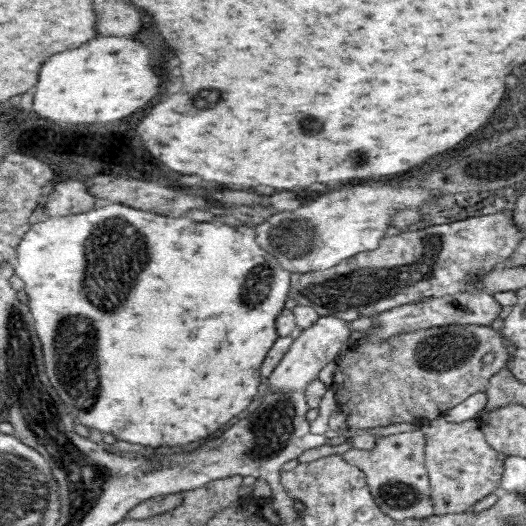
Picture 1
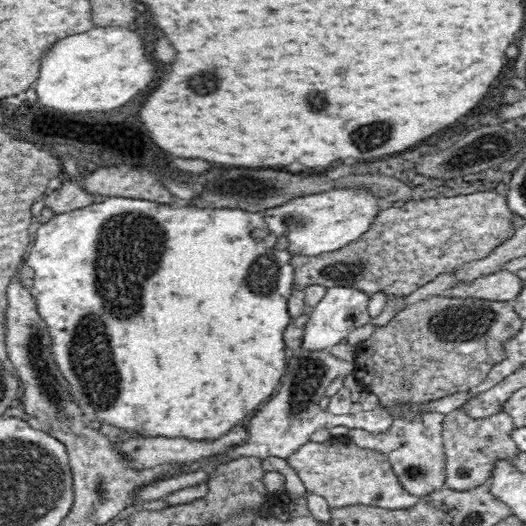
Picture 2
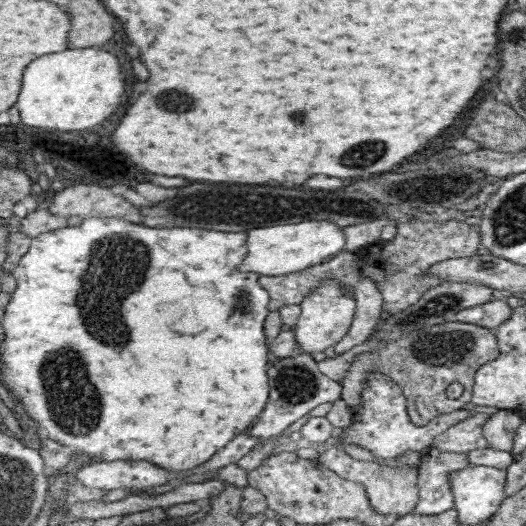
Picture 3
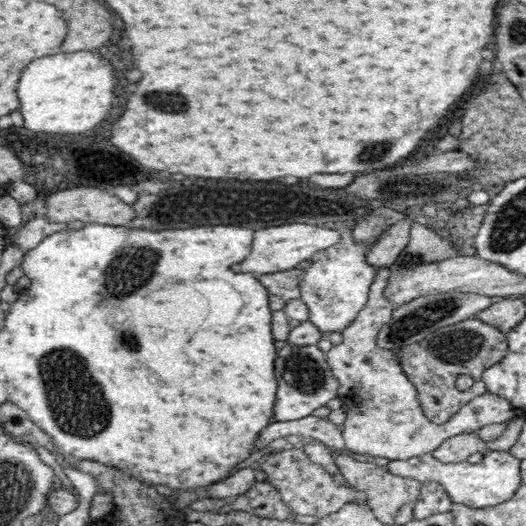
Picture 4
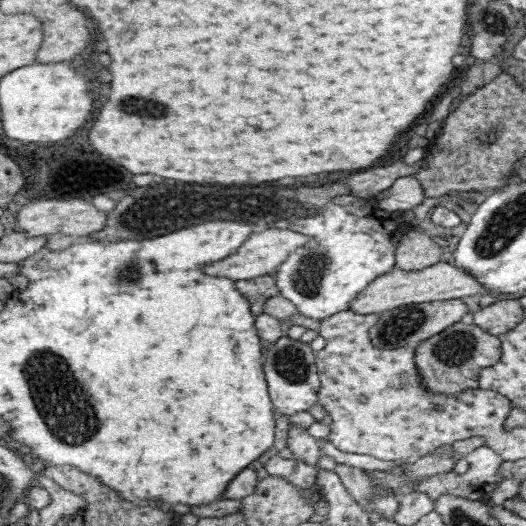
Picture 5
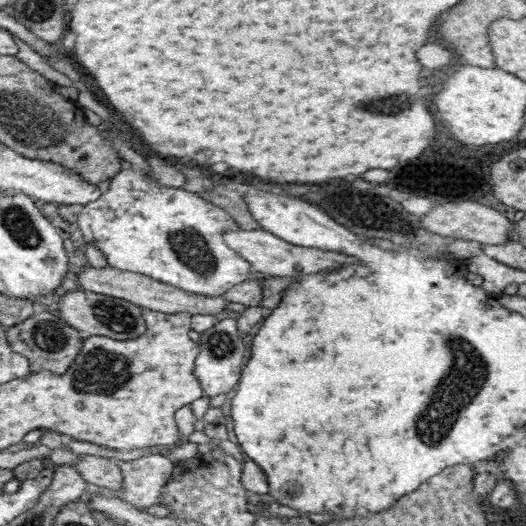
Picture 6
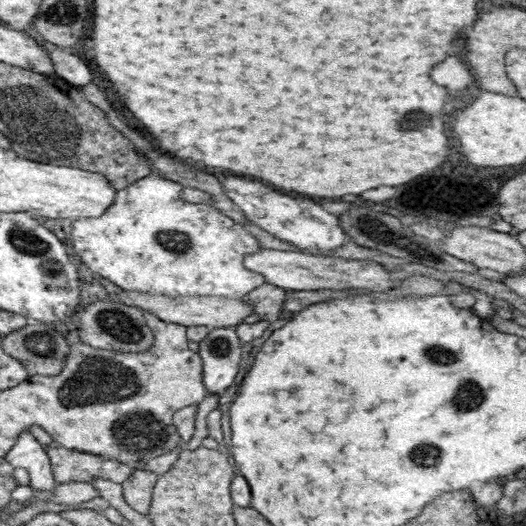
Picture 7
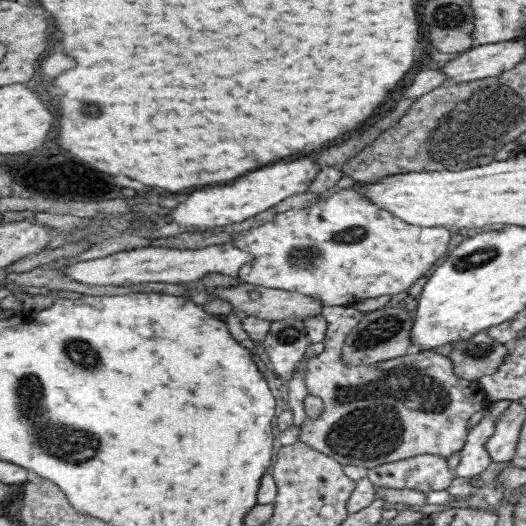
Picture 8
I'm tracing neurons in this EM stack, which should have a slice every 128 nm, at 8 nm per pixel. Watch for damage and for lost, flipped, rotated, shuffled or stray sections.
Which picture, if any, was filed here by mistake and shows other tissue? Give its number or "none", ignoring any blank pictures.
none

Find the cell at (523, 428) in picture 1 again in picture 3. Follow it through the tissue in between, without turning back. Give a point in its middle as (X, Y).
(500, 432)

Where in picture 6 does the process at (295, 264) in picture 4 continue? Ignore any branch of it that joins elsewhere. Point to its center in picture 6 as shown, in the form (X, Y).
(268, 257)

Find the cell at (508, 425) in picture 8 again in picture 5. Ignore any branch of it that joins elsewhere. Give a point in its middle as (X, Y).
(380, 408)

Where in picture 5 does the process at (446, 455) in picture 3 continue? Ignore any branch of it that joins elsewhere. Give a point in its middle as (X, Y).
(414, 507)

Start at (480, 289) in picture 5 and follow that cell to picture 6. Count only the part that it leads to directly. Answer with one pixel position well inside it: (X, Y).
(131, 287)

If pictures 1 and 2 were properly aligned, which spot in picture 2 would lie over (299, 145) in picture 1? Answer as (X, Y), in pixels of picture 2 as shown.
(312, 125)

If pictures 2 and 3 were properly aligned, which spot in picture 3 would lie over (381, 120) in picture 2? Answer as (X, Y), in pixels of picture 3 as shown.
(369, 142)

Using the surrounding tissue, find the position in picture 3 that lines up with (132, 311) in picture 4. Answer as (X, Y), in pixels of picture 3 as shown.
(123, 314)

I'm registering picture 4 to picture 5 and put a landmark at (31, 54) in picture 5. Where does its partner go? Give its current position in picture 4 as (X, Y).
(42, 51)

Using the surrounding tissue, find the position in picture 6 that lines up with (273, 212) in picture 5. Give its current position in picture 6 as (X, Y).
(240, 204)

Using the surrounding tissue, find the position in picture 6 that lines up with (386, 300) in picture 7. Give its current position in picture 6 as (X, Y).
(386, 284)

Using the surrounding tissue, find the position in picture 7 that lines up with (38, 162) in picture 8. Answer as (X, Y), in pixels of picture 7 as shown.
(478, 177)

